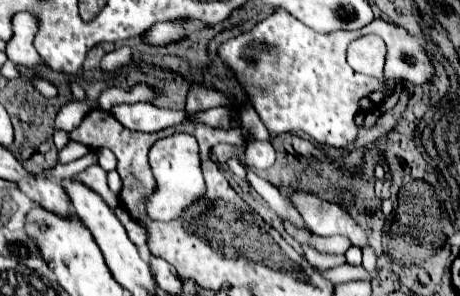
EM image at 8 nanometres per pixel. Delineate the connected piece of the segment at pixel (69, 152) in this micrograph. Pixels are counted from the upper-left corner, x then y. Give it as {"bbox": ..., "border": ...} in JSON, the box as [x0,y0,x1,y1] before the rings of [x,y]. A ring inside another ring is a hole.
{"bbox":[59,141,91,163],"border":[[[69,141],[67,143],[67,147],[59,153],[59,159],[61,159],[61,163],[71,163],[71,161],[75,161],[75,159],[81,159],[83,155],[87,155],[91,149],[89,147],[85,147],[83,143],[77,143],[77,141]]]}

